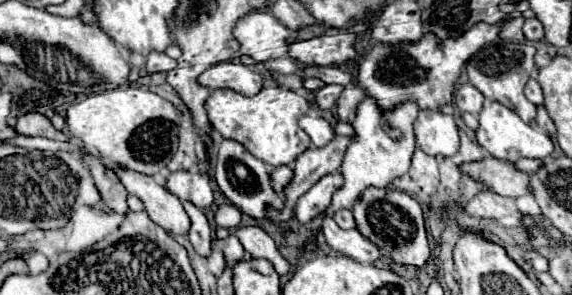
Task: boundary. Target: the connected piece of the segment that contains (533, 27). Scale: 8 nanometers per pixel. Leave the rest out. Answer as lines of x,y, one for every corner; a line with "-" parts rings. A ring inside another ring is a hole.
537,18
525,20
525,24
523,24
523,34
525,34
527,40
533,40
533,42
543,40
543,36
545,36
545,32
543,32
543,24
541,24

